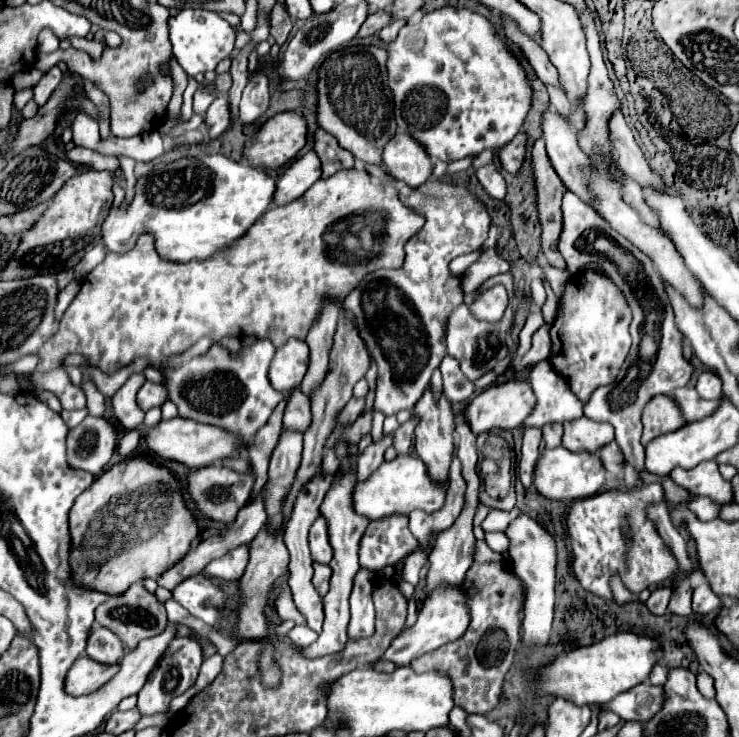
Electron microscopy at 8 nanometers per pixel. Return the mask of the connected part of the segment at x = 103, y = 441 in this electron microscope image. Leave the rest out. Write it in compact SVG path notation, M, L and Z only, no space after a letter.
M86 416L76 428L68 432L66 438L66 456L72 468L80 468L92 474L110 462L116 450L116 428L108 418Z

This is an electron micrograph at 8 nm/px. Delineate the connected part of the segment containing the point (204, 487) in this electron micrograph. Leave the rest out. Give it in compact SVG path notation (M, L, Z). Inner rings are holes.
M210 464L206 468L200 468L200 470L192 470L188 476L186 476L186 490L192 498L192 502L196 504L198 512L214 522L234 522L238 510L248 502L250 498L250 492L252 492L252 486L254 486L254 478L252 474L238 474L234 470L228 470L220 464Z

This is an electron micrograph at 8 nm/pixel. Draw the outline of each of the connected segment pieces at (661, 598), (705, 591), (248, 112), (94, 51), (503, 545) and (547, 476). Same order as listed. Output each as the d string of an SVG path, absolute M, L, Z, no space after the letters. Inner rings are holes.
M658 586L658 588L654 588L652 594L650 594L650 598L648 598L648 602L646 602L648 610L650 610L652 614L656 614L656 616L662 616L662 614L666 612L666 608L668 608L670 596L672 596L672 590L670 590L668 586Z
M702 584L692 590L692 610L694 614L708 614L722 606L722 600L712 592L708 584Z
M256 70L250 74L250 80L242 92L240 100L240 112L238 118L242 124L254 122L260 114L266 112L270 102L270 88L268 88L268 76L262 70Z
M70 37L67 40L71 45L79 50L86 51L93 59L97 60L101 57L104 45L94 40L88 40L85 37Z
M486 532L486 544L488 544L492 550L496 550L496 552L498 552L498 550L500 550L500 552L502 552L502 550L506 552L510 542L508 542L508 536L506 536L504 532Z
M562 446L552 448L552 450L544 450L534 466L534 488L540 496L548 498L548 500L560 500L560 502L568 502L568 500L576 500L576 498L586 498L590 494L596 494L600 490L600 486L604 484L604 466L600 462L600 458L596 454L590 452L570 452Z

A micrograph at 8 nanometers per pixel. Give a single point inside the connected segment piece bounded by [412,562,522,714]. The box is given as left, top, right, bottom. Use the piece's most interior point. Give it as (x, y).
(478, 662)

